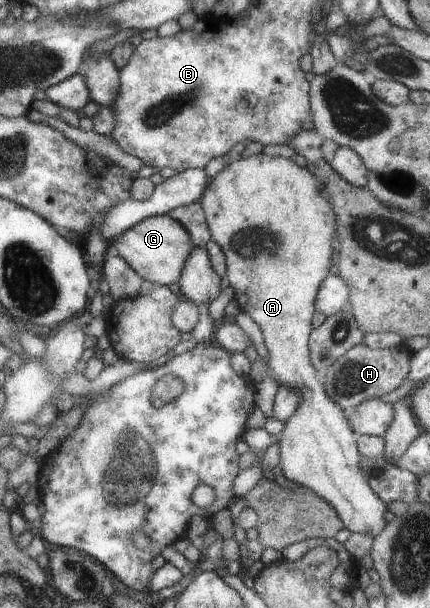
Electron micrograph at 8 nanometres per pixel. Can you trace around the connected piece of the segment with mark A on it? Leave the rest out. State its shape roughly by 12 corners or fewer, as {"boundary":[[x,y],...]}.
{"boundary":[[290,158],[227,162],[198,197],[277,385],[284,477],[350,532],[385,504],[307,340],[336,235]]}

